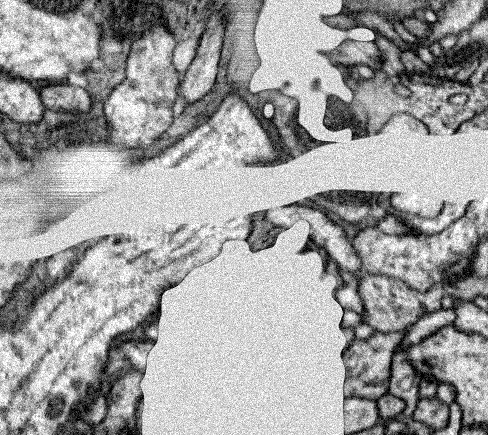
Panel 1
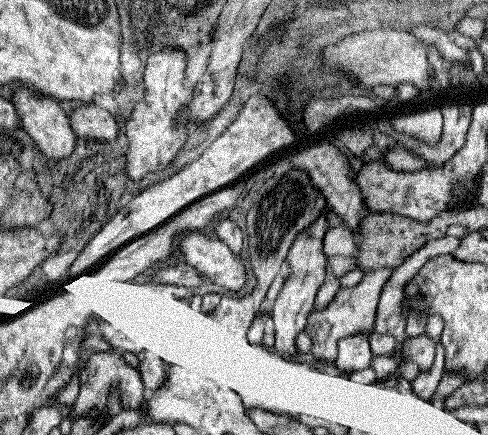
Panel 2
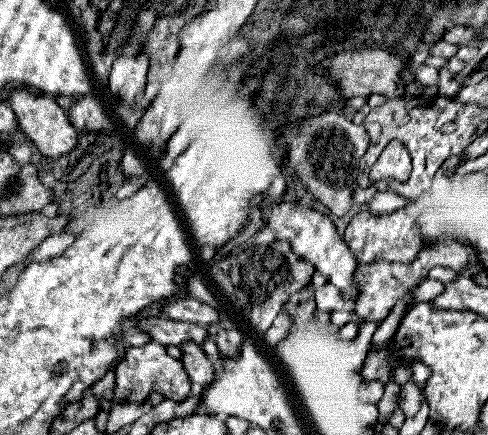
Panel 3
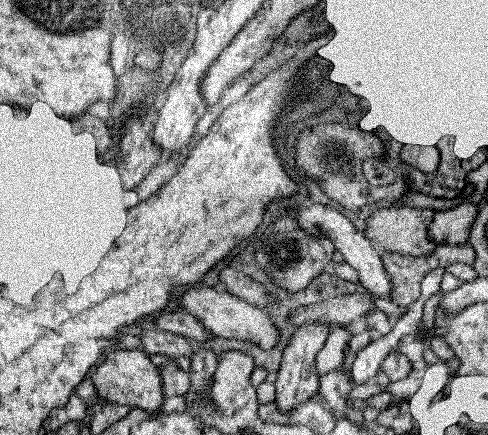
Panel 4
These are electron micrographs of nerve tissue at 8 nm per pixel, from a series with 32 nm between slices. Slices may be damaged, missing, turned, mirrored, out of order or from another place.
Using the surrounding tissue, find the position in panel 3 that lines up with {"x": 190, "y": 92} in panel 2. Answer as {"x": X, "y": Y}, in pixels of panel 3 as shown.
{"x": 154, "y": 98}

